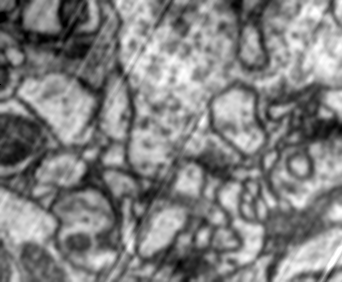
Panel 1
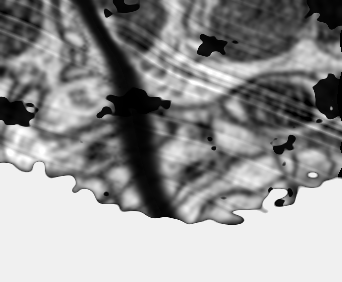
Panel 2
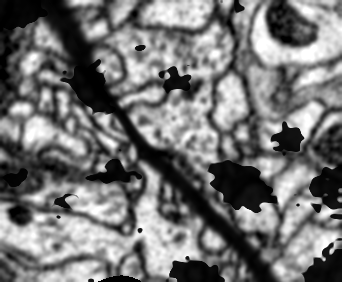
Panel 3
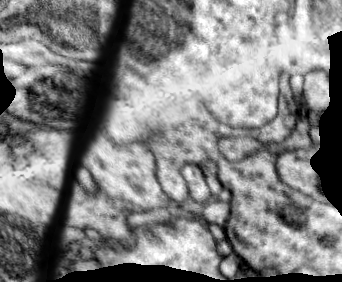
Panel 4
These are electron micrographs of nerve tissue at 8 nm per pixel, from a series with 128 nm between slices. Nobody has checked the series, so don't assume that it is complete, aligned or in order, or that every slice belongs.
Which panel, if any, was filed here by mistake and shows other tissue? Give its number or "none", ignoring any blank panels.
none

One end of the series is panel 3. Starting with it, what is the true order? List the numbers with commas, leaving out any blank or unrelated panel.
3, 1, 2, 4

